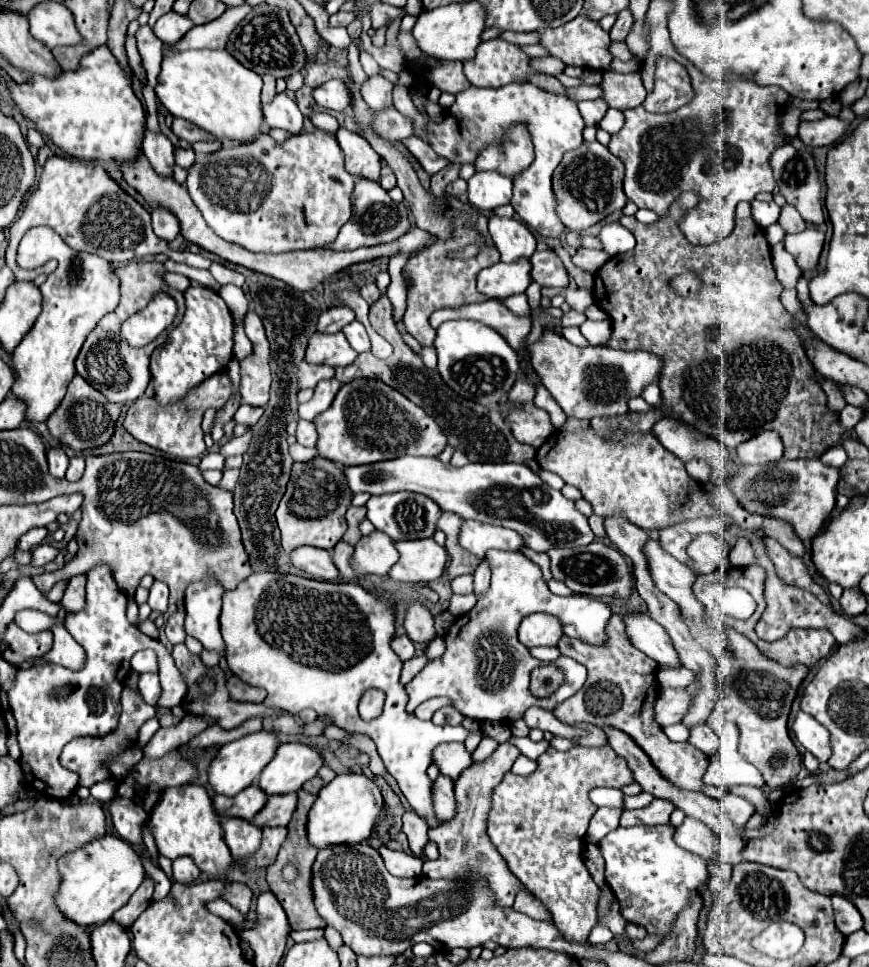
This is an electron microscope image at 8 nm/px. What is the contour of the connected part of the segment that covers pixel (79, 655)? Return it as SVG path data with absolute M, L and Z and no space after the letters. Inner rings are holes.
M62 623L52 627L52 633L54 633L54 647L44 655L44 659L70 669L82 669L84 665L82 645L64 629Z

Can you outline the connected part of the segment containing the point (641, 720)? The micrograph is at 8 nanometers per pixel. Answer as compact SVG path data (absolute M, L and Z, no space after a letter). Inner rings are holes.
M612 615L608 623L608 643L604 647L592 647L592 645L580 645L580 641L562 637L558 641L558 649L562 655L576 659L588 669L588 679L584 687L570 699L562 701L562 705L556 705L552 709L554 717L562 723L578 723L588 721L596 727L614 727L630 735L638 747L644 749L644 753L652 759L654 767L660 769L660 773L672 781L674 785L690 791L702 789L702 775L708 767L708 757L692 747L690 743L674 743L670 741L662 727L654 719L654 701L660 693L660 683L656 681L658 663L640 653L630 645L630 641L624 635L624 625L620 615Z

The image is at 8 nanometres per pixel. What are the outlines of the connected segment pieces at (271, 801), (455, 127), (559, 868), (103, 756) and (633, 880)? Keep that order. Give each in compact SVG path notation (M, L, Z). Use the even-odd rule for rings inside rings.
M284 793L284 795L272 795L268 797L268 803L264 809L252 819L258 827L276 827L276 825L288 825L292 819L292 813L296 811L298 795L296 793Z
M512 83L497 89L470 86L456 95L456 103L446 111L442 123L432 123L430 117L422 117L414 109L406 87L394 87L394 107L400 113L412 117L416 121L416 135L428 141L432 149L438 155L446 157L450 163L466 163L466 161L474 163L476 153L484 143L492 141L498 143L500 135L508 125L524 121L532 137L536 157L528 167L528 183L514 183L514 199L510 201L510 205L520 215L520 219L530 227L530 231L536 231L542 237L560 237L564 233L564 225L554 213L552 173L562 161L562 155L566 151L582 145L584 121L576 107L576 101L548 93L532 83L522 85ZM424 127L428 127L430 133L426 133Z
M606 743L602 747L572 747L570 751L556 751L548 747L538 757L538 769L532 775L518 777L514 773L506 773L500 785L496 785L492 793L492 809L488 813L488 837L498 853L508 863L510 871L550 909L554 923L558 925L560 935L566 941L588 945L588 935L598 921L598 899L600 889L588 873L582 857L584 835L588 831L588 823L596 813L596 805L592 805L588 793L596 787L616 787L622 789L634 781L632 771L626 761L614 753L614 749Z
M128 685L122 691L122 715L120 715L120 723L114 731L110 731L104 737L78 737L72 743L68 743L60 755L60 761L64 767L68 769L76 769L79 775L79 785L85 787L92 787L100 781L108 781L112 779L110 773L110 763L116 761L120 757L120 753L124 753L126 749L136 745L136 737L140 727L144 725L144 721L152 719L156 715L156 709L152 705L148 705L138 689L128 689Z
M670 823L618 827L600 841L600 851L606 861L606 883L620 903L622 917L628 923L644 927L648 935L658 935L660 941L674 931L674 923L692 903L692 895L710 883L706 861L678 847L674 831Z

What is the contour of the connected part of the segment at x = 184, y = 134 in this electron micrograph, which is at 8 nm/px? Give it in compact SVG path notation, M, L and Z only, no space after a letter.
M174 119L172 121L172 131L174 131L176 137L186 139L188 143L194 143L194 141L210 141L210 135L208 133L198 131L192 123L188 123L184 119Z

